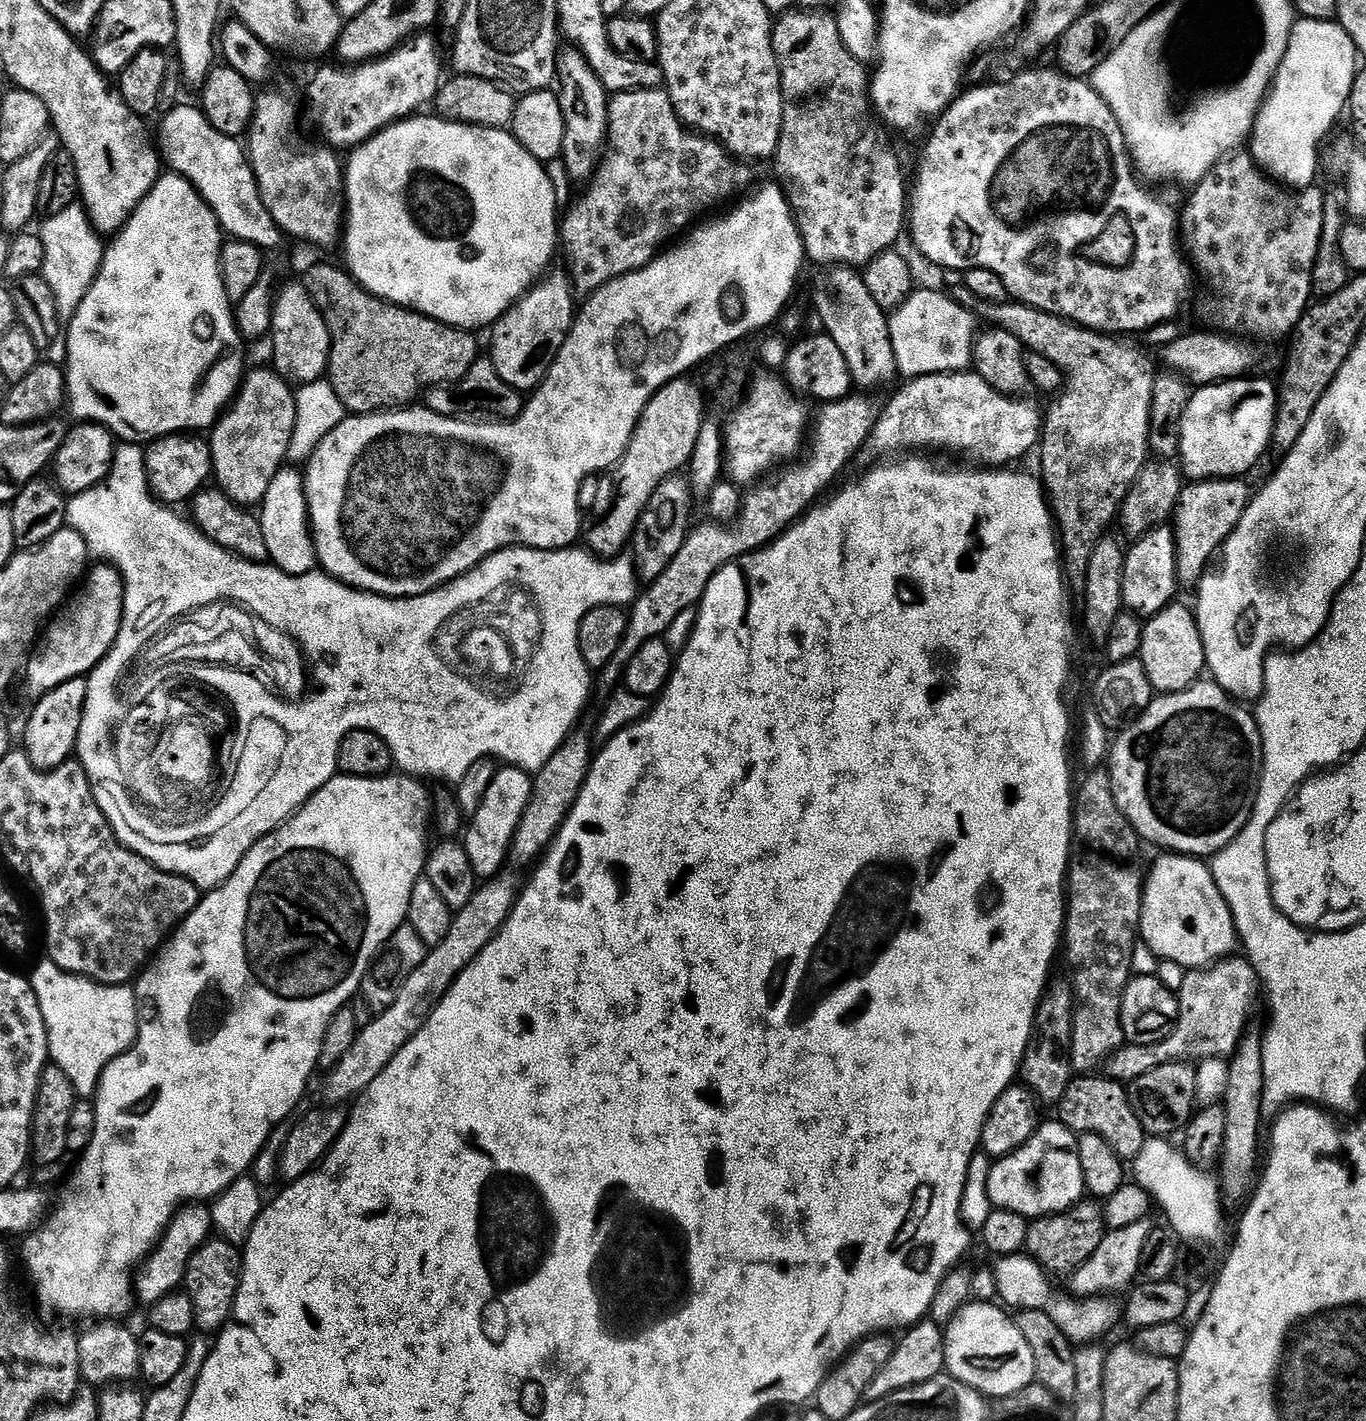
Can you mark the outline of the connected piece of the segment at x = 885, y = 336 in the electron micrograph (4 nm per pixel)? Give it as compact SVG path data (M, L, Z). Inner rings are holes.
M833 265L833 266L826 266L816 270L816 274L812 280L812 304L814 306L814 310L819 318L819 320L824 323L823 331L830 337L831 340L836 343L838 346L838 350L842 350L842 358L846 358L846 366L852 372L853 381L857 385L864 387L864 388L876 388L879 384L884 384L887 382L891 376L895 377L897 375L897 368L895 364L895 356L894 350L891 346L891 336L888 334L888 319L887 313L885 309L882 309L878 306L877 302L874 301L874 298L870 295L870 290L866 289L866 284L863 280L863 277L853 268L850 266L845 265Z

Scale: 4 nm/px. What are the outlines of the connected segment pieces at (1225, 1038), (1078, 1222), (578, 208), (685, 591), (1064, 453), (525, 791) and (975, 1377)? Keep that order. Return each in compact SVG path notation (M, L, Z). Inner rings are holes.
M1244 958L1232 959L1217 960L1207 968L1189 971L1178 993L1180 1015L1176 1017L1171 1031L1154 1044L1125 1043L1117 1048L1106 1061L1107 1079L1127 1086L1134 1080L1143 1080L1150 1070L1163 1064L1231 1057L1249 1031L1248 1019L1256 1004L1256 988L1258 992L1256 972L1251 964Z
M1081 1202L1067 1212L1058 1212L1055 1216L1041 1216L1033 1219L1028 1225L1027 1255L1037 1261L1049 1277L1071 1277L1087 1262L1095 1252L1099 1251L1106 1230L1101 1224L1095 1224L1102 1208L1096 1202Z
M640 88L637 92L615 93L608 102L608 133L606 135L606 147L602 152L602 159L597 163L596 171L592 173L590 179L587 181L586 187L588 189L581 194L580 200L574 201L569 206L568 213L565 216L563 213L562 219L558 224L558 244L562 249L562 256L564 252L565 258L568 259L566 272L570 277L570 283L573 289L579 295L581 292L581 297L587 298L593 292L597 292L602 286L606 286L611 280L616 280L620 276L625 276L631 272L638 271L639 268L646 267L651 260L656 259L658 250L663 249L665 245L675 241L681 235L679 232L683 228L685 230L691 229L705 215L703 212L707 208L712 208L715 204L725 203L724 205L727 205L729 202L735 201L741 194L747 193L753 187L752 172L748 168L751 167L747 163L729 156L727 150L722 145L717 144L715 140L705 138L691 130L686 130L685 125L681 124L679 118L676 117L672 100L669 98L667 91L661 90L660 88Z
M855 394L846 395L841 400L821 403L819 408L820 413L817 416L815 413L810 443L806 448L808 457L805 460L797 459L788 466L793 468L785 467L781 476L773 475L749 487L743 493L740 511L730 526L727 523L715 522L700 524L697 528L695 525L685 537L684 545L666 566L666 570L662 570L662 574L645 587L648 588L645 592L643 589L637 595L627 613L628 629L624 631L624 637L612 660L602 669L606 683L612 684L615 680L617 683L623 677L624 669L628 667L633 654L646 642L657 639L666 626L672 624L674 618L678 618L678 614L689 611L699 601L718 569L725 568L741 556L747 556L749 552L763 548L774 540L780 532L804 514L809 505L817 499L815 496L835 480L836 475L847 466L859 448L861 451L876 425L878 408L866 397Z
M958 284L954 290L951 289L950 295L962 308L975 314L977 319L986 320L989 325L1004 328L1008 333L1014 334L1023 342L1027 351L1042 354L1054 363L1061 375L1064 375L1062 389L1053 399L1055 401L1048 412L1046 410L1042 422L1041 440L1038 445L1042 468L1040 481L1052 511L1069 591L1082 596L1093 548L1108 530L1106 528L1111 520L1113 523L1117 517L1123 500L1138 474L1147 465L1150 456L1149 412L1156 377L1154 364L1144 351L1120 341L1123 339L1095 329L1083 328L1063 317L1050 315L1027 304L986 302L978 299L977 295L963 284Z
M504 766L497 771L494 779L487 781L488 789L484 792L484 797L480 800L480 805L476 808L476 813L472 816L472 821L467 821L466 831L462 836L464 850L470 860L470 866L480 878L491 878L501 871L500 866L509 855L512 847L512 839L520 827L520 818L528 805L528 799L532 796L533 777L521 768L515 766Z
M969 1302L961 1308L944 1333L944 1367L953 1380L973 1388L985 1398L995 1398L1014 1394L1028 1384L1033 1383L1036 1371L1030 1346L1022 1338L1019 1327L1008 1321L1009 1313L1003 1307L992 1302Z

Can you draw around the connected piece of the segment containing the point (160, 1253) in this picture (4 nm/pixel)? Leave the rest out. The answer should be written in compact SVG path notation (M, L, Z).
M185 1206L173 1216L155 1248L139 1265L134 1276L134 1292L140 1295L144 1306L151 1306L183 1285L190 1257L213 1235L209 1209L204 1206Z

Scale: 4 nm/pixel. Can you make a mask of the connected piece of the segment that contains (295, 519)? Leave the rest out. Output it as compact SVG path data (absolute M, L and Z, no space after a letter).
M281 467L270 482L258 508L262 534L266 540L268 560L291 576L304 576L317 567L316 550L310 533L308 508L304 498L304 485L299 471Z

